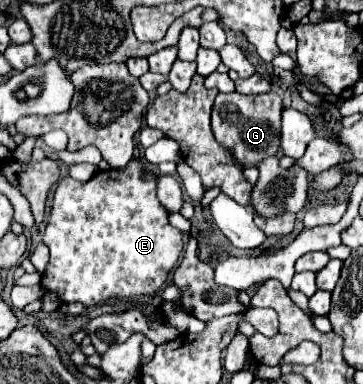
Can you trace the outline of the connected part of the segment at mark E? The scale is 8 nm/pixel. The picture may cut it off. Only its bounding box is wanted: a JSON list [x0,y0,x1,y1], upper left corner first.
[44,160,184,308]

